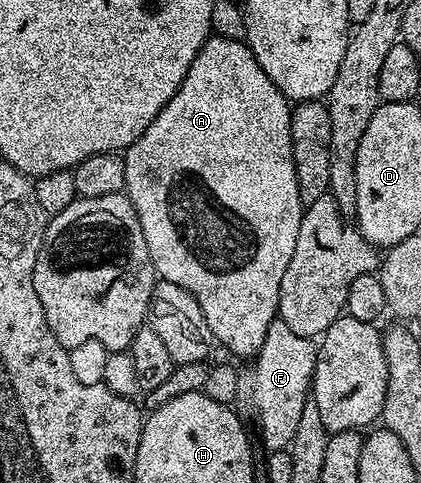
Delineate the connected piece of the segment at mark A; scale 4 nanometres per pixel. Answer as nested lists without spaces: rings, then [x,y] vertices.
[[[212,35],[203,44],[201,51],[197,51],[197,59],[193,59],[193,63],[181,83],[181,87],[173,95],[173,99],[169,99],[169,103],[161,109],[157,115],[157,119],[153,119],[153,123],[149,123],[149,127],[145,127],[143,134],[123,153],[123,162],[125,163],[125,192],[137,211],[137,219],[141,223],[141,231],[145,235],[145,247],[149,247],[149,259],[153,263],[156,274],[164,281],[177,283],[177,287],[189,291],[189,295],[193,295],[193,299],[197,299],[197,307],[201,307],[201,311],[205,314],[205,323],[209,323],[209,331],[213,331],[216,342],[220,346],[224,345],[235,357],[248,357],[248,359],[251,359],[261,351],[266,332],[269,331],[270,325],[277,319],[281,279],[285,279],[285,267],[289,267],[289,259],[293,259],[293,247],[297,247],[297,231],[301,231],[301,219],[303,218],[305,206],[301,195],[297,191],[297,175],[295,174],[293,151],[291,150],[291,110],[292,106],[289,104],[287,96],[275,86],[273,79],[269,79],[269,75],[265,75],[265,71],[261,71],[261,63],[257,63],[257,59],[253,55],[251,48],[247,46],[246,41],[234,41],[228,37],[216,37]]]

